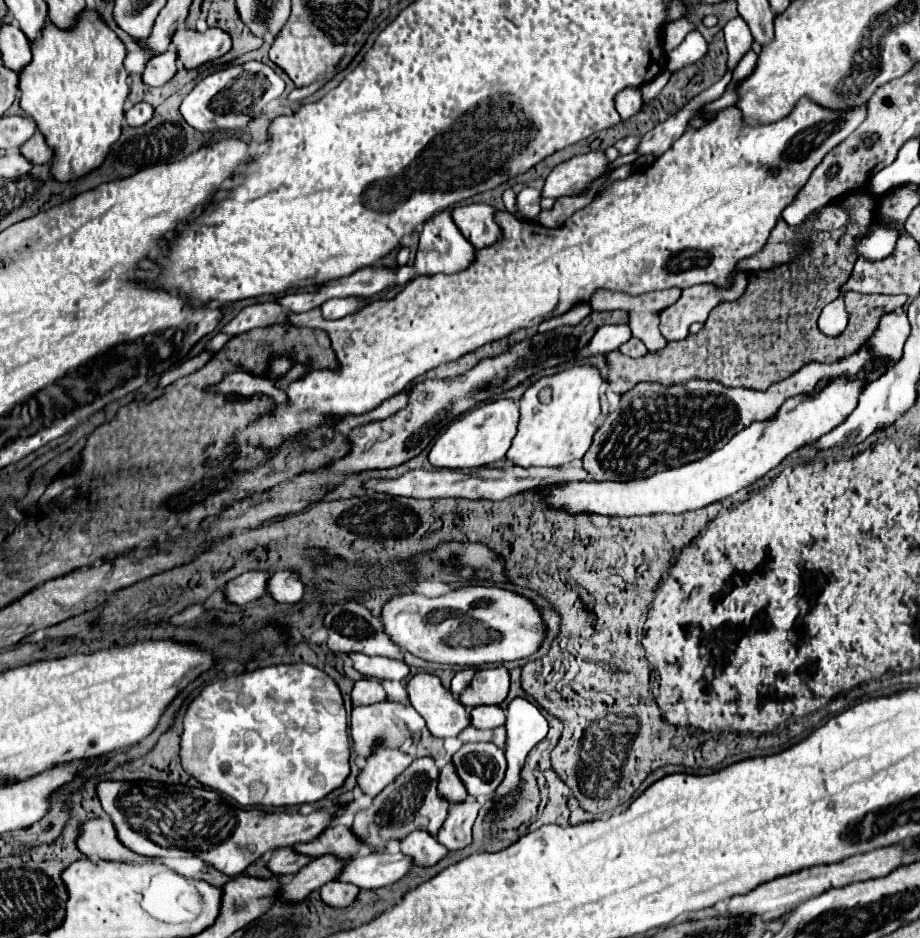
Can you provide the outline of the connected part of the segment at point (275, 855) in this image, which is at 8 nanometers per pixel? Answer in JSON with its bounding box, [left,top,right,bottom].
[264,847,310,877]

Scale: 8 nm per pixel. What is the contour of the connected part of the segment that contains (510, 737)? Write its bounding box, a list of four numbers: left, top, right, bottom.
[492,697,548,803]

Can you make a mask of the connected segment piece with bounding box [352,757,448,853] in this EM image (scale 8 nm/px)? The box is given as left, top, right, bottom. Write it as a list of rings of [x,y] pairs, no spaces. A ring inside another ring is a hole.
[[[430,757],[414,759],[410,767],[406,767],[388,787],[382,789],[372,801],[372,805],[364,811],[356,813],[356,819],[352,823],[352,833],[360,839],[362,845],[370,849],[370,853],[384,853],[388,841],[398,839],[402,841],[408,833],[422,829],[436,837],[440,831],[446,815],[448,805],[436,797],[436,781],[438,781],[438,769]]]

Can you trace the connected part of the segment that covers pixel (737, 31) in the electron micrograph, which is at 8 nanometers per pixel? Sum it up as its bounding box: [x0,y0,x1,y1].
[724,19,752,71]

